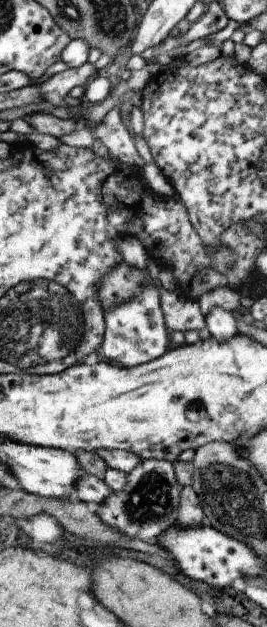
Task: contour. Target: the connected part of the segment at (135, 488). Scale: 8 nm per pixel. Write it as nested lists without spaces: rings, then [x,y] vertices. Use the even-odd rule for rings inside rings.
[[[156,458],[145,459],[129,471],[124,489],[113,491],[106,500],[92,507],[107,526],[133,540],[148,542],[176,523],[181,488],[173,462]]]

